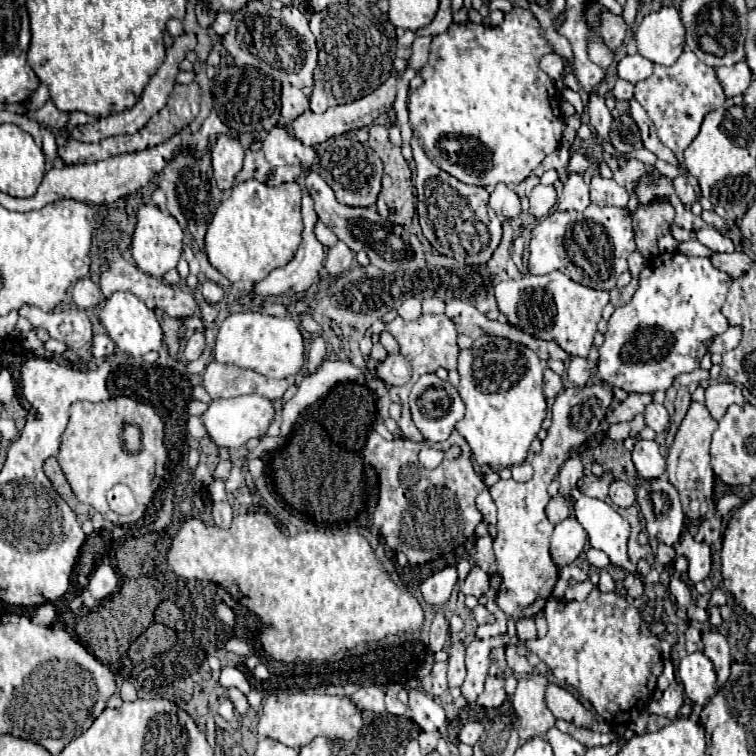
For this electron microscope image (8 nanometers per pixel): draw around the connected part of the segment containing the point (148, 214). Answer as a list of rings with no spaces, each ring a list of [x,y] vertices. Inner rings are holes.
[[[143,205],[137,213],[137,227],[133,235],[133,259],[141,271],[145,271],[151,277],[161,279],[167,271],[175,269],[181,255],[183,255],[183,229],[179,227],[177,219],[169,213],[163,213],[155,205]]]

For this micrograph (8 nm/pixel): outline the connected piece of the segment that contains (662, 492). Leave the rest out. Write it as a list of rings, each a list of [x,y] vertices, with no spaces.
[[[667,477],[641,481],[637,489],[637,505],[645,517],[645,529],[651,539],[677,545],[685,531],[685,515],[681,509],[677,489]]]

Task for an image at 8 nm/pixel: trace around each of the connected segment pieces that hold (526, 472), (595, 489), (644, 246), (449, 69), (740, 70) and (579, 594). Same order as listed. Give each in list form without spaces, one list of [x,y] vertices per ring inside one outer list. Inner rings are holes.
[[[521,463],[521,465],[515,465],[513,469],[513,479],[515,481],[529,481],[529,477],[533,475],[533,467],[531,467],[531,463]]]
[[[603,473],[600,477],[591,474],[581,478],[577,486],[583,494],[589,497],[603,499],[605,503],[611,505],[612,501],[609,497],[609,493],[607,493],[611,481],[613,481],[613,475],[611,475],[611,473]]]
[[[653,201],[649,205],[639,205],[633,217],[633,229],[635,229],[635,243],[637,251],[649,261],[657,257],[659,247],[657,239],[661,235],[667,235],[673,225],[673,207],[667,201]]]
[[[521,7],[505,13],[505,21],[497,27],[467,23],[451,23],[443,34],[434,37],[431,59],[419,71],[423,85],[409,93],[409,121],[413,135],[423,147],[425,155],[443,171],[469,185],[517,185],[531,175],[531,171],[553,153],[561,143],[563,115],[559,107],[559,95],[545,71],[539,67],[539,59],[551,53],[553,47],[543,35],[535,15]],[[479,77],[479,109],[477,97],[471,91],[477,89]]]
[[[735,63],[731,67],[717,67],[717,79],[725,91],[727,97],[735,97],[741,95],[751,81],[751,69],[747,67],[747,63]]]
[[[591,581],[578,582],[576,585],[569,587],[564,595],[567,601],[583,601],[592,591],[594,585]]]

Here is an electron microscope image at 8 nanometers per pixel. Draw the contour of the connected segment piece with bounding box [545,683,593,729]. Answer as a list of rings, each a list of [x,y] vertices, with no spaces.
[[[551,683],[545,693],[545,701],[557,719],[565,719],[565,721],[569,721],[577,727],[585,727],[585,729],[591,727],[591,723],[593,723],[591,711],[585,709],[581,705],[581,701],[567,689]]]

